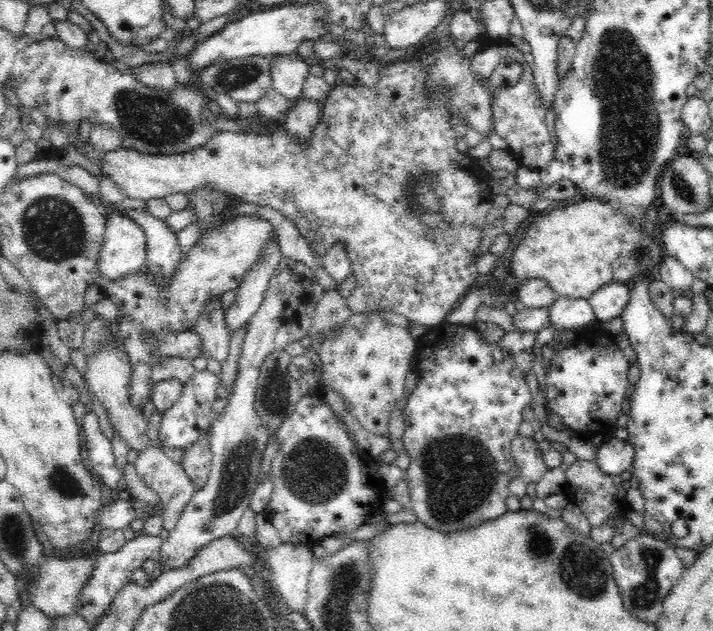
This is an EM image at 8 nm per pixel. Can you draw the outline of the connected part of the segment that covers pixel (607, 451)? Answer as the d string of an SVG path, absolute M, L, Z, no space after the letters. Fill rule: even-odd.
M606 438L597 448L595 463L608 475L618 475L633 465L635 450L632 444L618 438Z

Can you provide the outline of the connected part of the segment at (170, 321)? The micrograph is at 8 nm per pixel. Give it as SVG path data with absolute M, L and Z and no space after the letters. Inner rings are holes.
M258 215L237 216L222 226L214 226L212 230L200 234L184 261L178 262L178 270L170 276L168 286L164 286L162 279L154 279L154 276L140 271L106 285L105 297L110 298L121 311L122 318L110 322L110 333L123 346L132 364L128 401L132 401L134 407L142 409L151 400L156 384L150 378L152 368L164 359L148 351L150 345L141 337L142 334L192 331L210 298L222 297L224 292L239 288L246 272L258 264L273 231L274 225Z

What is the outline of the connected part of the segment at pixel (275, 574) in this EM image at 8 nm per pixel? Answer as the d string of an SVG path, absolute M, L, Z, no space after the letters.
M282 543L262 550L272 574L274 587L288 608L305 612L307 588L314 556L306 545Z

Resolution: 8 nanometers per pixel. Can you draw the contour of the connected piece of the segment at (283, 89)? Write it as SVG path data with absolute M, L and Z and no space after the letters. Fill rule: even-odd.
M296 52L290 55L278 55L278 58L273 58L272 61L272 88L276 89L280 95L283 95L287 100L294 100L302 98L304 90L304 80L308 78L308 70L310 70L310 62L300 57Z

